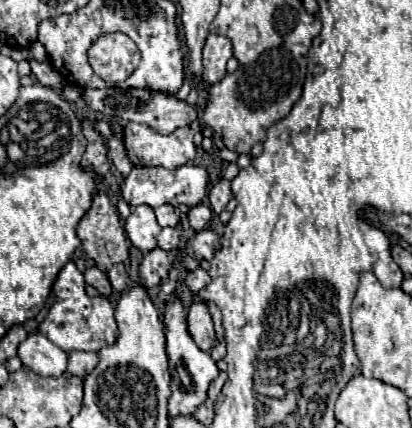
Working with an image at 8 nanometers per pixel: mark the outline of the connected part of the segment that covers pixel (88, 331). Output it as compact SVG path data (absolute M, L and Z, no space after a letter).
M69 261L57 281L55 281L55 303L49 309L49 315L39 325L39 331L57 347L63 351L99 351L107 345L115 343L117 337L117 323L113 319L113 305L107 301L103 307L93 307L91 297L85 293L85 279L83 273L75 267L73 261Z

